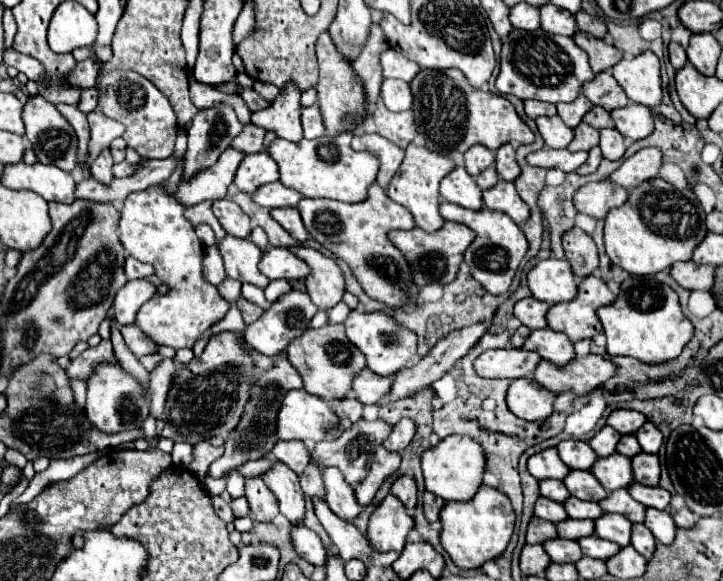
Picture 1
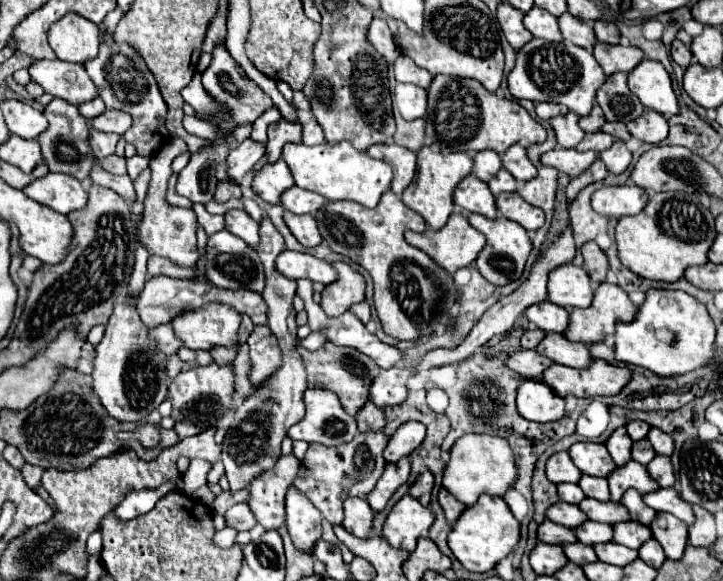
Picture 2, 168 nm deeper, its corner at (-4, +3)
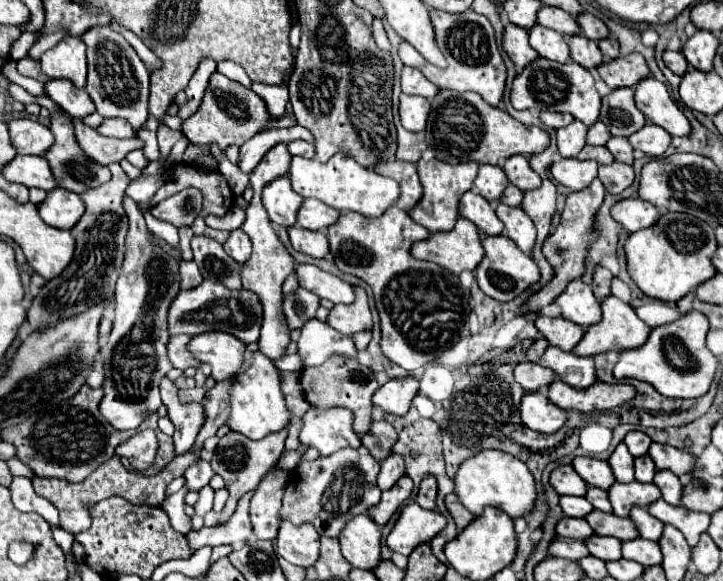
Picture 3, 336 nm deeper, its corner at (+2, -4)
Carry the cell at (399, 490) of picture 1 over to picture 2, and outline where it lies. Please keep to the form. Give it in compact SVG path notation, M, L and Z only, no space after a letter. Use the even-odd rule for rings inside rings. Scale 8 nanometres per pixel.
M422 472L418 476L418 480L410 486L410 496L420 500L422 506L428 506L430 498L432 498L432 488L434 488L434 476L432 476L432 472Z

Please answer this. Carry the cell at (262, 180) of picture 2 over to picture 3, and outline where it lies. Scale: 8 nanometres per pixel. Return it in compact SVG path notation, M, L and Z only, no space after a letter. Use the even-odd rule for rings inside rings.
M280 177L270 181L262 191L264 209L270 215L270 221L282 227L290 227L296 221L296 211L304 199L292 191L288 177Z

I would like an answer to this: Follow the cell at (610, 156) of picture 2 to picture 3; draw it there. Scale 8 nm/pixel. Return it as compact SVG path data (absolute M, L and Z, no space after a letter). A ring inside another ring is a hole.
M614 161L610 165L600 165L598 167L598 177L604 183L608 193L622 193L626 187L632 185L634 181L634 171L630 165Z

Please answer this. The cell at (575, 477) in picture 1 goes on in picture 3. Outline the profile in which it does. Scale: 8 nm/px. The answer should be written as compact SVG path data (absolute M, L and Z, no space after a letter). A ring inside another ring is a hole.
M590 487L590 489L586 491L586 495L584 495L584 497L594 505L594 509L604 511L604 513L612 513L612 507L610 507L610 503L608 503L608 495L606 495L606 491L604 491L604 489Z

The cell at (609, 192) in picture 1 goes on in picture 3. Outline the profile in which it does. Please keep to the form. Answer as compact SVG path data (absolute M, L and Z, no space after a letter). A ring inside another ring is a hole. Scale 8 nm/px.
M638 197L616 201L610 213L626 231L640 231L644 227L650 227L652 223L656 223L656 217L660 217L660 211L652 207L652 203Z

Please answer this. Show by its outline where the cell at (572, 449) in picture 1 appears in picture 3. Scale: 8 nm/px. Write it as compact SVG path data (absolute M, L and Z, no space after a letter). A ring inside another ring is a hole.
M576 457L576 459L572 461L572 467L578 471L578 475L580 475L590 487L608 489L608 487L612 487L612 483L616 481L610 465L608 465L608 463L602 463L602 459Z

